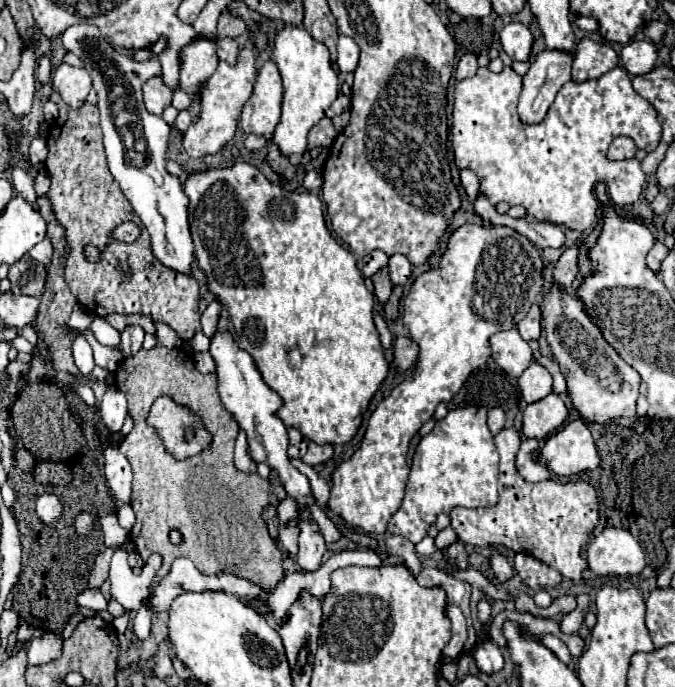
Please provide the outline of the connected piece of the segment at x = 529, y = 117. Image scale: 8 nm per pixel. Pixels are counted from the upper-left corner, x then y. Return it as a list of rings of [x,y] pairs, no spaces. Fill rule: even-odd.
[[[543,50],[529,72],[523,76],[523,92],[519,98],[519,118],[525,124],[537,124],[545,118],[557,92],[571,80],[573,54],[559,50]]]

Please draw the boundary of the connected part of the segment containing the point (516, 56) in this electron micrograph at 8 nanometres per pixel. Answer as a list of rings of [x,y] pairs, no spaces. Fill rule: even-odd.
[[[513,22],[501,30],[501,44],[511,60],[527,62],[533,46],[533,34],[525,24]]]

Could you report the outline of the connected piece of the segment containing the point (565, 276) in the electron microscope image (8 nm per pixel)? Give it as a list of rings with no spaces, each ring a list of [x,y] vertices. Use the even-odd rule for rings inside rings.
[[[579,242],[571,248],[567,248],[561,258],[555,262],[555,268],[553,268],[553,282],[559,284],[561,288],[565,286],[571,286],[571,282],[575,280],[577,276],[577,250],[579,250]]]

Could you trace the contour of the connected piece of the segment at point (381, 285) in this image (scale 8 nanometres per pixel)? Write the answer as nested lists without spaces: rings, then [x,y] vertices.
[[[387,268],[377,270],[377,272],[371,276],[371,280],[373,280],[373,286],[375,286],[375,296],[379,298],[381,304],[385,304],[387,298],[391,296],[391,288],[393,288],[393,284],[391,284],[391,280],[389,280],[389,270],[387,270]]]

